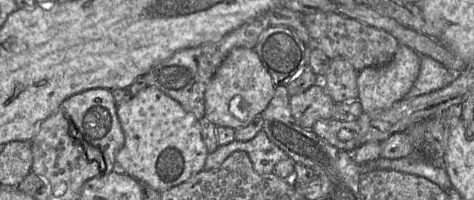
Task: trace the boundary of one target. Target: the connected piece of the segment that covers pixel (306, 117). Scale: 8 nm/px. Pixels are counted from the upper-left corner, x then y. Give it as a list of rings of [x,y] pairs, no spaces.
[[[321,79],[306,91],[289,98],[290,111],[295,122],[307,130],[311,130],[319,120],[331,119],[335,104],[325,91]]]

